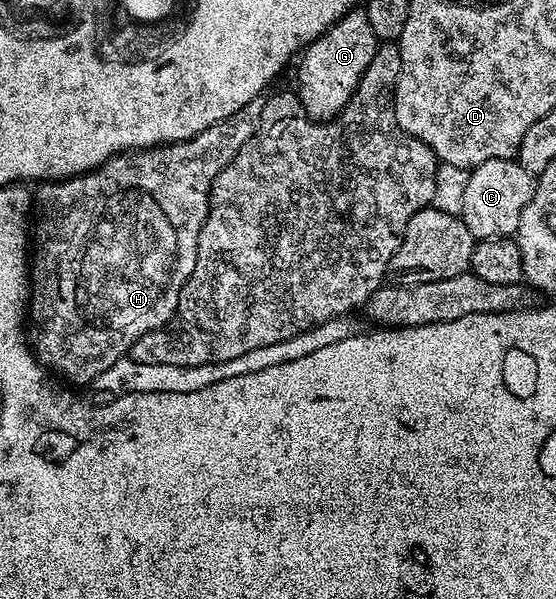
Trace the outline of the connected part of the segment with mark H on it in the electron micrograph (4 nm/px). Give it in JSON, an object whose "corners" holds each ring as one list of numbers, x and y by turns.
{"corners":[[261,97,247,101,243,109,218,119,215,125,203,129,203,133,183,143,163,143,159,147,147,147,144,151,126,151,124,155,113,156,94,171,72,175,70,179,45,181,38,186,41,188,35,191,31,199,31,294,27,304,27,319,31,324,31,346,42,368,58,376,66,375,73,383,92,384,101,373,111,369,111,365,126,358,132,352,135,341,172,323,179,305,179,293,195,269,197,242,199,233,207,221,209,194,215,177,219,177,219,173,229,164,231,157,235,157,235,153,239,153,239,149,247,145,255,129,259,129,259,116,263,114,264,104,265,99]]}

